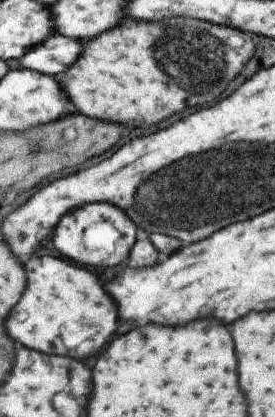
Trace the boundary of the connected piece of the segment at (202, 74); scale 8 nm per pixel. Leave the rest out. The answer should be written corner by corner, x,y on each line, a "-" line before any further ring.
176,16
175,18
161,20
160,22
133,20
128,17
114,29
108,30
92,40
83,41
83,44
85,48
80,54
78,61
57,78
58,83
60,83
61,88
69,97
73,107
77,112
91,118
96,118
97,120
112,124
122,123
122,125
134,125
134,127
146,129
146,127
156,125
156,123
160,123
160,121
164,121
164,119
168,119
168,117
172,117
176,113
182,113
186,109
194,109
194,107
200,107
200,105
206,105
206,103
212,103
214,99
218,99
224,93
224,89
236,79
236,75
242,73
242,69
246,67
248,59
254,55
256,41
246,36
246,33
244,34
232,26
221,26
206,20
199,20
198,18

